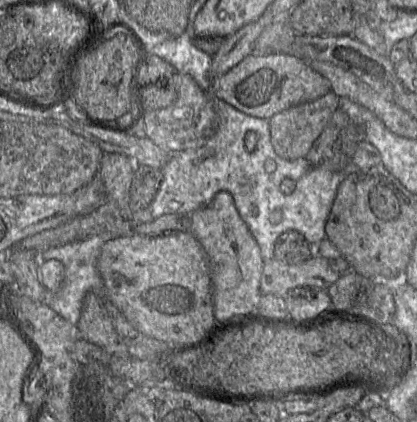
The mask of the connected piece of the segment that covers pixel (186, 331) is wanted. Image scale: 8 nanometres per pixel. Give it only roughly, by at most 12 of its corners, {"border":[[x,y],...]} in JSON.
{"border":[[191,233],[102,246],[105,299],[140,334],[200,339],[216,321]]}

